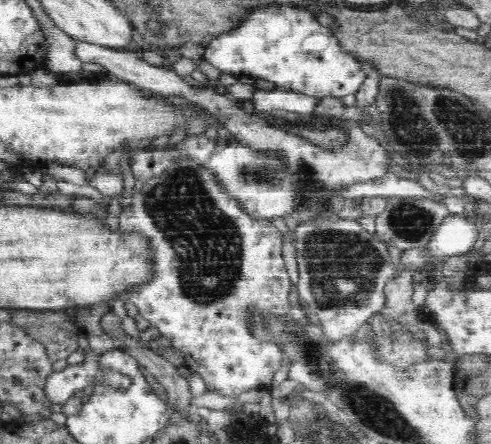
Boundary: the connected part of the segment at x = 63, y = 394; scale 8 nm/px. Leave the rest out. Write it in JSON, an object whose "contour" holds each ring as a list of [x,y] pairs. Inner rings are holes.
{"contour":[[[91,351],[85,355],[83,362],[70,364],[63,370],[52,373],[45,390],[52,403],[61,404],[71,399],[76,391],[98,385],[126,390],[131,385],[131,377],[112,369],[103,369],[100,355],[94,355]]]}

